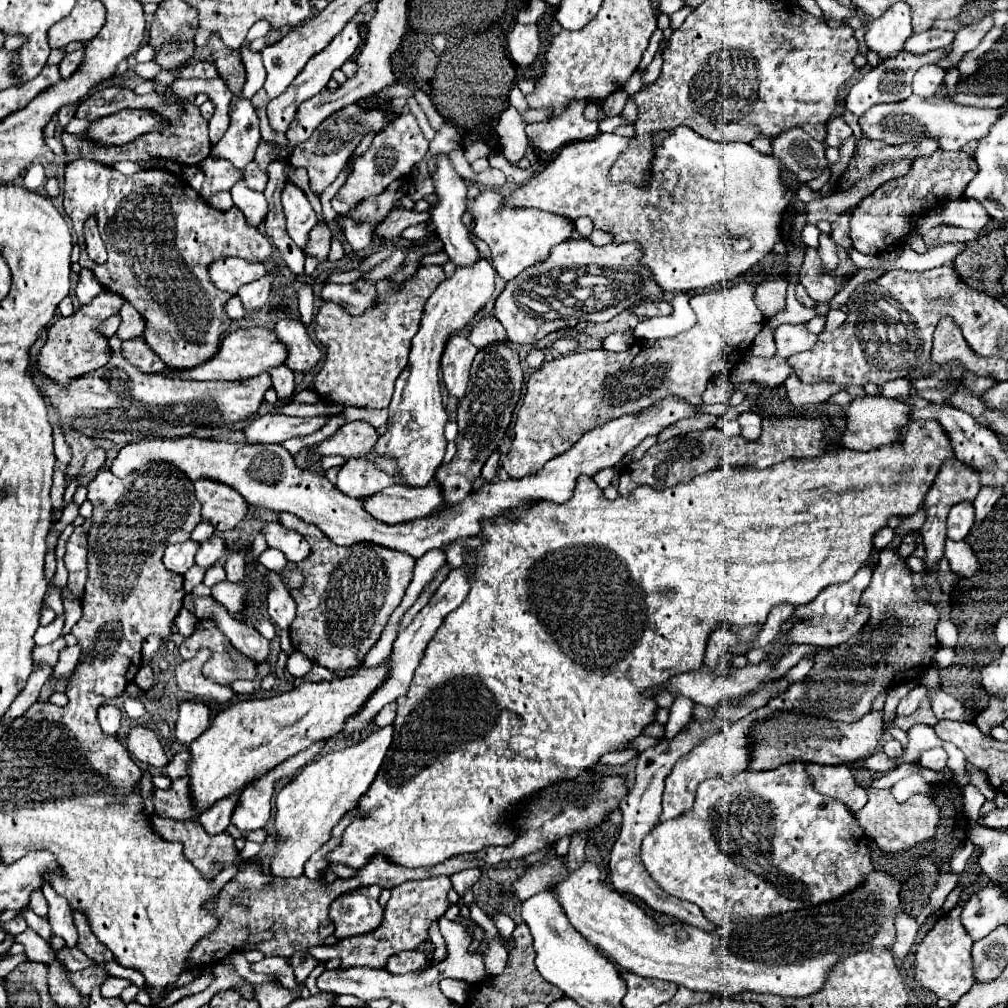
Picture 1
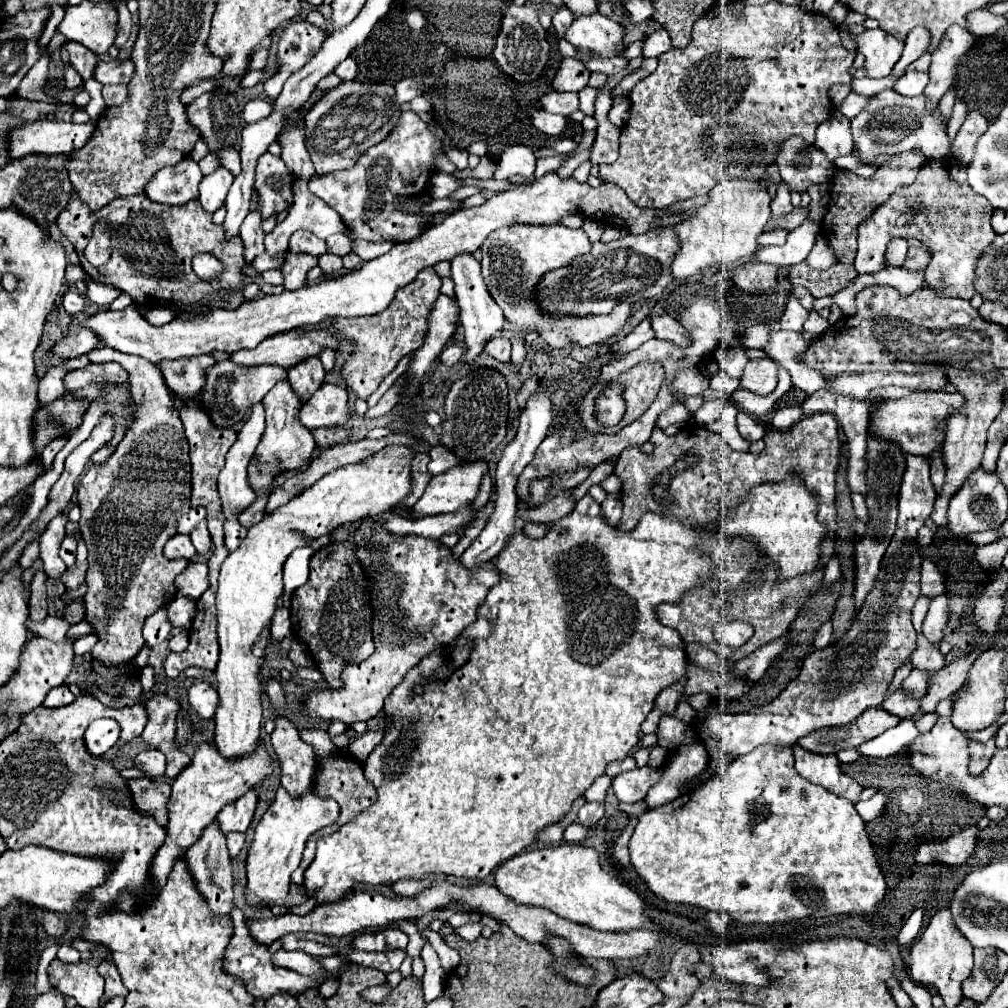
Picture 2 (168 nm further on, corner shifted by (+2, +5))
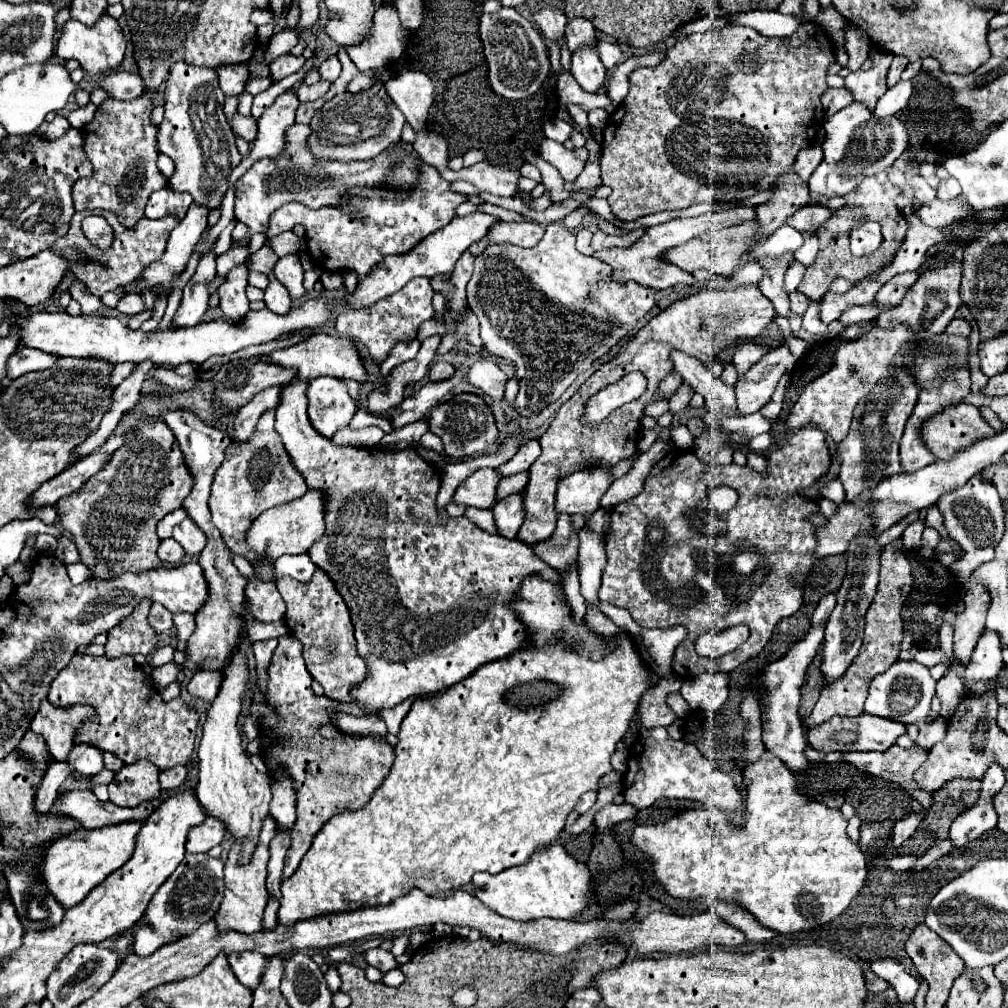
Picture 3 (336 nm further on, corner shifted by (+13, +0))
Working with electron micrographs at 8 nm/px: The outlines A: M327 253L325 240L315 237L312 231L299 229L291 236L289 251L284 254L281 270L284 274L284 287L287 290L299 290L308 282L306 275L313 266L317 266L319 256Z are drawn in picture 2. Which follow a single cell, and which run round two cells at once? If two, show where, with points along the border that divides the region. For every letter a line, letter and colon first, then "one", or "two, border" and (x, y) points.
A: two, border (289, 251), (311, 253), (317, 257)

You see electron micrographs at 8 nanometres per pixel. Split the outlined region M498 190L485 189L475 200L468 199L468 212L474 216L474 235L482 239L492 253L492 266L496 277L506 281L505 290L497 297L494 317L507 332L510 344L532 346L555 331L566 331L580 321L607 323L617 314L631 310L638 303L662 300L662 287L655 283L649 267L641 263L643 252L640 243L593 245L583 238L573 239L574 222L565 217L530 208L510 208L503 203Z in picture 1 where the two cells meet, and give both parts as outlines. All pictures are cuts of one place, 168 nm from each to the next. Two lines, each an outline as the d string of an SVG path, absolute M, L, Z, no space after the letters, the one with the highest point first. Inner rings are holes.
M485 189L475 200L468 199L468 212L474 216L474 235L482 239L492 253L492 266L496 277L509 282L521 272L544 262L553 247L573 238L574 222L565 217L530 208L510 208L503 203L504 196L498 190Z
M583 238L553 247L549 257L511 279L497 297L494 317L507 332L510 344L532 346L555 331L566 331L580 321L607 323L638 303L662 300L662 287L655 283L649 267L641 263L640 243L593 245Z

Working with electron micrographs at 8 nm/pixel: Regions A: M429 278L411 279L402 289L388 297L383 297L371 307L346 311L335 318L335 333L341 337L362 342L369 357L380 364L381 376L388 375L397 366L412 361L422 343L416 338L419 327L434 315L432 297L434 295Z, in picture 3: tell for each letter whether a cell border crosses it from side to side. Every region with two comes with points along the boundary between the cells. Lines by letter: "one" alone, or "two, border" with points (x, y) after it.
A: two, border (416, 339), (414, 338), (409, 341), (399, 340), (381, 364)

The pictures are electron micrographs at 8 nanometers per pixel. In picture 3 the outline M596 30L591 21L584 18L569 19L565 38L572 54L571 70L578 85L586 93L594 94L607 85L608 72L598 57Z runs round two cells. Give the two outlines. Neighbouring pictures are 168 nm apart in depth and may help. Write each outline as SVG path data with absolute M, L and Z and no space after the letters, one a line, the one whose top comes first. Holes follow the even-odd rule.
M569 19L565 28L565 38L570 53L576 53L586 46L593 48L597 40L596 30L588 19Z
M596 40L596 45L593 48L582 47L571 55L571 70L569 72L576 79L578 85L589 94L594 94L598 89L606 86L608 80L608 72L598 57L597 44L599 42Z

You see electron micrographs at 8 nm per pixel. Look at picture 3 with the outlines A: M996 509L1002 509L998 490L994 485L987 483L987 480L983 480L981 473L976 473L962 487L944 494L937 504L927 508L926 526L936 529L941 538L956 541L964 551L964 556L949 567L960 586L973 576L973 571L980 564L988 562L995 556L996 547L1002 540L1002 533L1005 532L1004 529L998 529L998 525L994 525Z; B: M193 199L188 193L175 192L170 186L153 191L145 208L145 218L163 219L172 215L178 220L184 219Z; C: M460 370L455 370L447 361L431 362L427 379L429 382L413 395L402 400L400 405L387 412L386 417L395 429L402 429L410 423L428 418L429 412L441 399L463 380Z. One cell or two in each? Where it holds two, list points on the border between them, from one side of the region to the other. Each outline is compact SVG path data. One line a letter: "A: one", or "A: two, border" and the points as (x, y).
A: two, border (937, 504), (937, 508), (943, 516), (944, 529), (953, 539)
B: one
C: two, border (455, 370), (449, 378), (441, 379), (438, 382), (429, 382)

